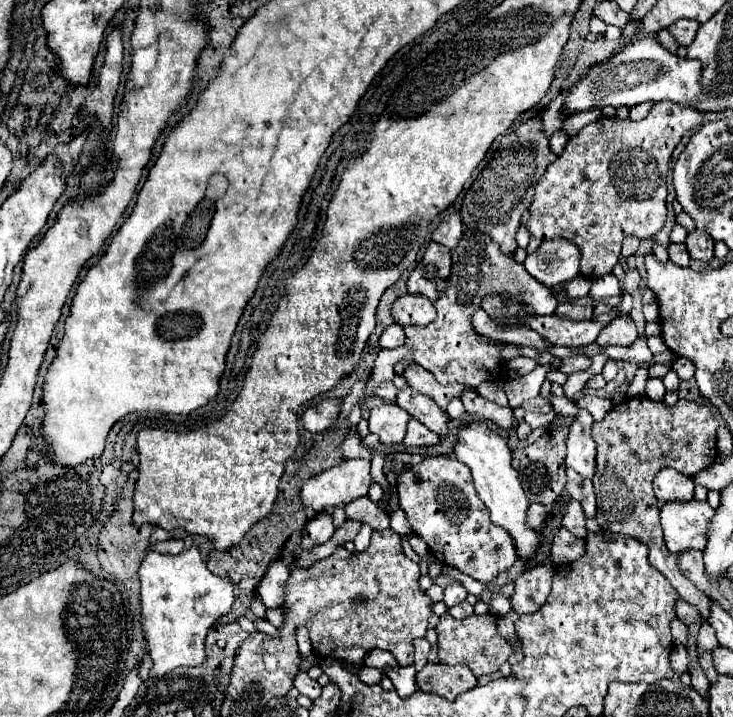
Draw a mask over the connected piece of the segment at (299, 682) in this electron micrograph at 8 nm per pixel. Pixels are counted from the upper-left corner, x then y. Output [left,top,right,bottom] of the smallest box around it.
[294,673,322,699]

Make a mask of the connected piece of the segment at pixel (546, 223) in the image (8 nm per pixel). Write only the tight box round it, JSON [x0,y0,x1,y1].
[526,101,702,279]

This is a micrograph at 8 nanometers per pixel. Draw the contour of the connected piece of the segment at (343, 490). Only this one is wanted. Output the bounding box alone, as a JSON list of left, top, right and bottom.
[300,459,370,513]

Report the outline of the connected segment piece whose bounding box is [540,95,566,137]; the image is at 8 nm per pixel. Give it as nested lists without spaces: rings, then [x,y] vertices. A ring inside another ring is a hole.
[[[560,95],[560,101],[558,101],[558,103],[552,103],[552,101],[550,101],[550,103],[546,105],[546,109],[540,113],[542,133],[546,133],[548,137],[550,137],[554,131],[558,131],[558,129],[562,127],[562,123],[566,121],[566,117],[562,117],[562,113],[560,113],[562,97],[564,97],[564,95]]]

